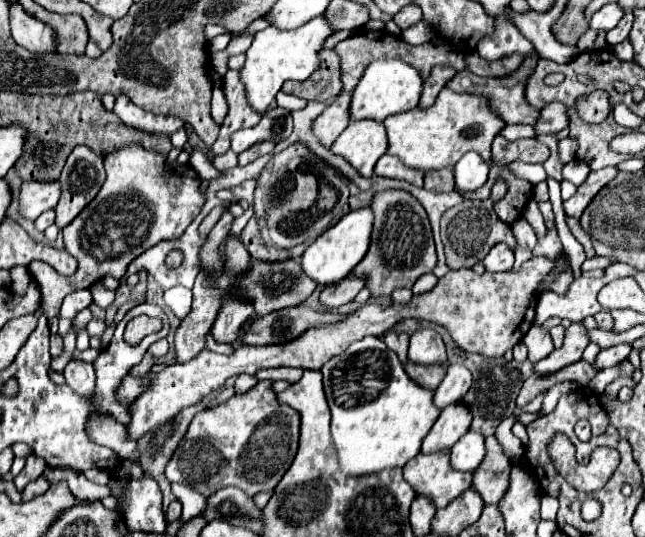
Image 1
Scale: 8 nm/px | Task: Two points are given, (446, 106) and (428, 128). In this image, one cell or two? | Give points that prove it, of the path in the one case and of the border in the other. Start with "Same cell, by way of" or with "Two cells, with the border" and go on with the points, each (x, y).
Same cell, by way of (440, 119)

